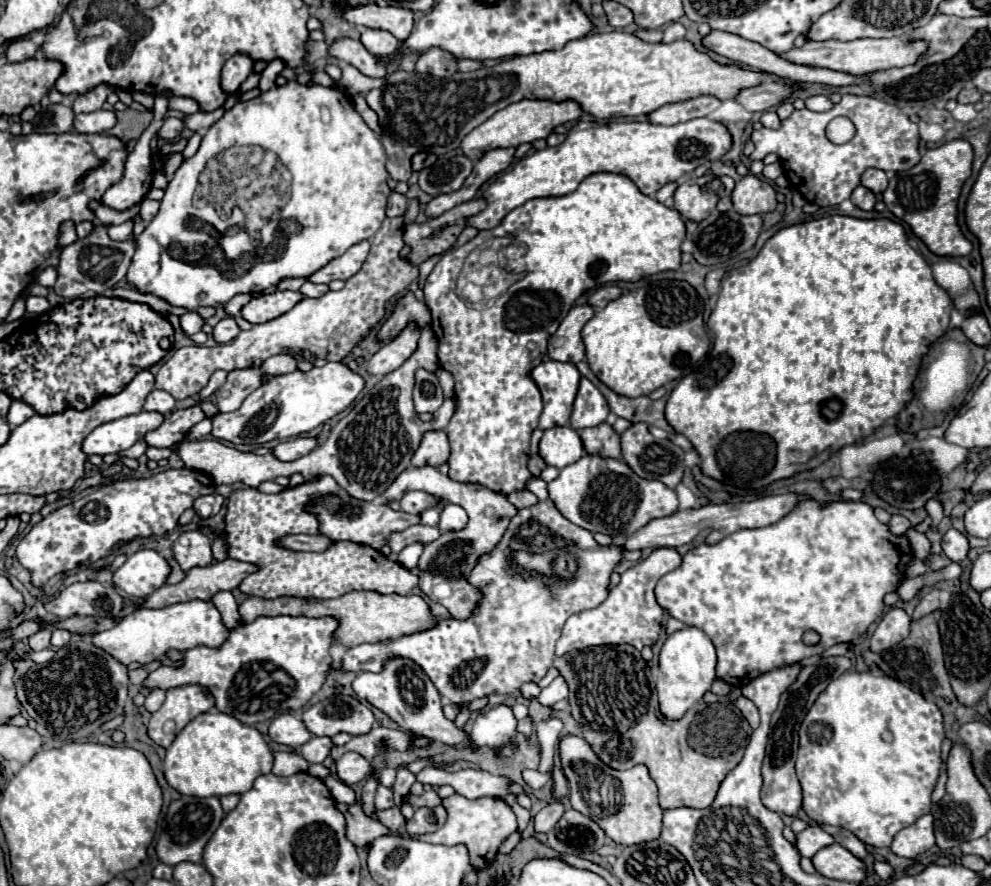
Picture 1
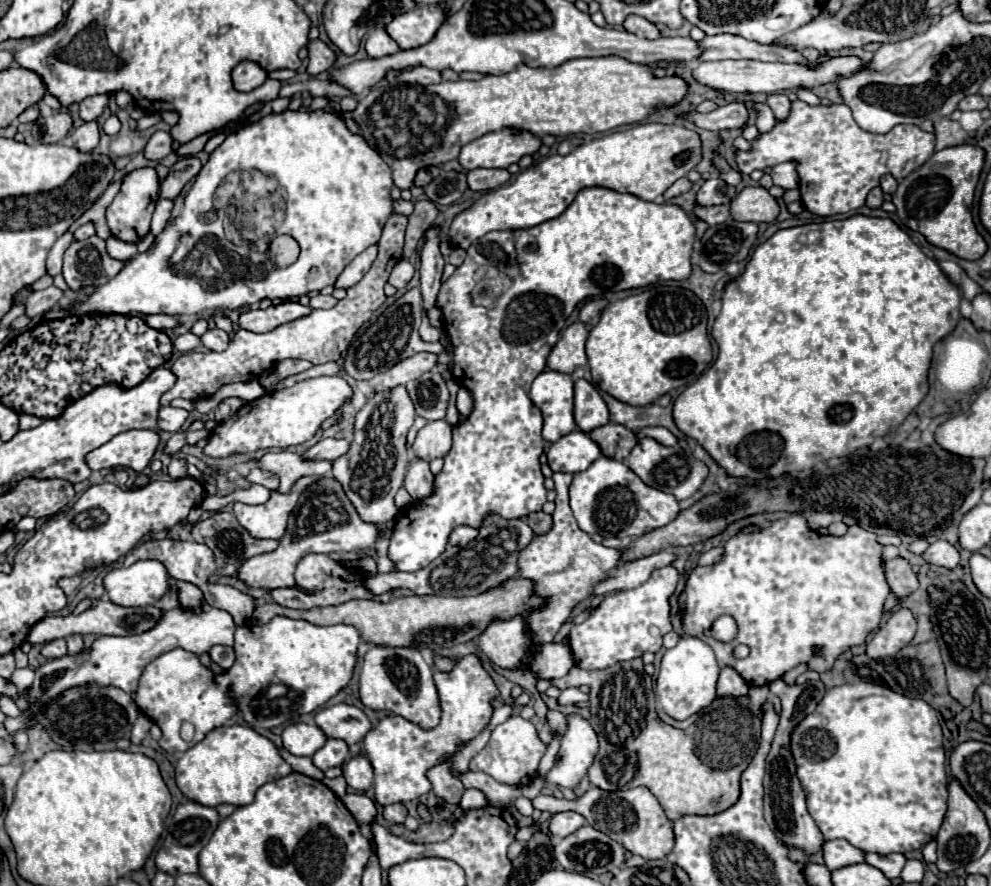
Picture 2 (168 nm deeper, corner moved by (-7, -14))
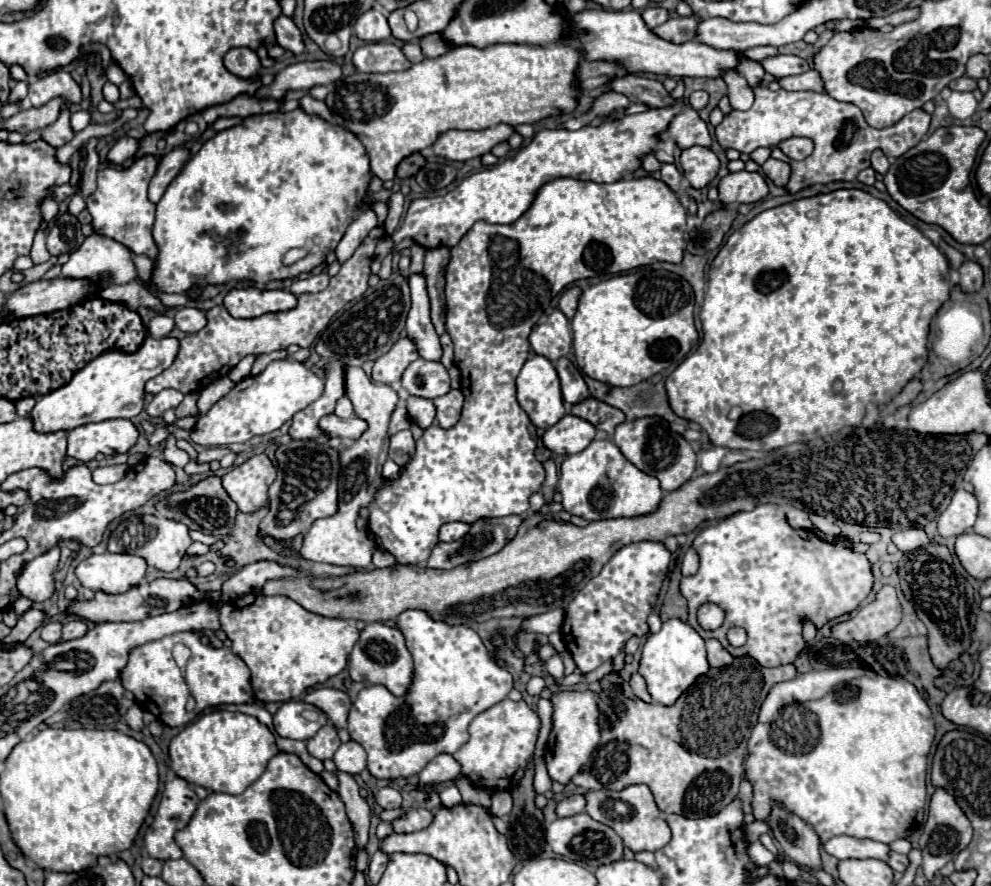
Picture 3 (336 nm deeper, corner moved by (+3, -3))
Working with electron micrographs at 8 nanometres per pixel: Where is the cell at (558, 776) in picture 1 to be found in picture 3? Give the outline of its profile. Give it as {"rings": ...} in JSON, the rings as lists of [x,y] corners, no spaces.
{"rings":[[[556,692],[550,698],[554,712],[552,712],[552,732],[550,742],[546,746],[546,768],[552,780],[560,784],[568,784],[576,772],[588,762],[592,750],[600,740],[598,730],[598,704],[592,692]]]}

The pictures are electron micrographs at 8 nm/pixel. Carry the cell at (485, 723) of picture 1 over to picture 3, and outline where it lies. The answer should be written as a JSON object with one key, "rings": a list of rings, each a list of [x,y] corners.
{"rings":[[[506,698],[472,720],[468,728],[470,740],[460,750],[454,752],[454,758],[462,764],[462,774],[470,778],[474,784],[476,780],[500,778],[508,780],[510,786],[522,780],[526,764],[534,752],[538,730],[540,730],[538,714],[524,700],[512,702],[510,698]]]}

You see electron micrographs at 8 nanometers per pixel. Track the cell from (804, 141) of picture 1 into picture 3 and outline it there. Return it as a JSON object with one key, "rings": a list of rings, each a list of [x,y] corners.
{"rings":[[[754,88],[756,100],[754,106],[748,112],[736,112],[732,110],[730,116],[724,116],[722,124],[716,126],[716,140],[724,150],[756,150],[756,148],[776,148],[778,142],[790,138],[790,136],[808,136],[814,142],[814,152],[812,156],[808,156],[806,160],[790,160],[788,156],[784,156],[782,152],[774,152],[774,158],[784,160],[790,164],[792,174],[790,174],[790,182],[786,186],[786,190],[790,194],[796,194],[804,188],[816,186],[816,184],[832,184],[832,182],[852,182],[856,180],[858,172],[862,172],[864,168],[870,168],[870,154],[874,150],[882,150],[886,154],[886,158],[898,158],[904,152],[908,152],[910,148],[914,148],[928,132],[930,126],[930,114],[926,114],[924,110],[914,110],[910,114],[906,114],[904,118],[900,118],[896,124],[886,126],[886,128],[872,128],[866,124],[866,120],[862,118],[862,112],[846,102],[838,102],[834,98],[830,98],[824,92],[786,92],[786,90],[778,90],[772,92],[770,88]]]}

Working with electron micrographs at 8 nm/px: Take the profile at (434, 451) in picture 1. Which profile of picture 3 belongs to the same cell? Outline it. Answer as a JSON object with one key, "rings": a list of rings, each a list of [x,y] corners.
{"rings":[[[416,396],[408,398],[408,414],[414,424],[418,424],[422,430],[430,428],[434,418],[436,418],[436,408],[432,400],[420,400]]]}

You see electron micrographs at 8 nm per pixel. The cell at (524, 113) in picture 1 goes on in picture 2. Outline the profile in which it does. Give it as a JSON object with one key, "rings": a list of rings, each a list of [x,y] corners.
{"rings":[[[502,129],[464,145],[458,155],[458,163],[466,171],[478,167],[510,167],[512,163],[518,163],[524,155],[536,153],[540,145],[542,141],[532,133],[526,135],[526,131],[522,131],[520,135],[512,129]]]}

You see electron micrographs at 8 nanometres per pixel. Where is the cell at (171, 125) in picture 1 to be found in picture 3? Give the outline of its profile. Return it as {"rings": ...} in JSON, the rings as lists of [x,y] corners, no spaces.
{"rings":[[[124,136],[120,138],[114,148],[108,152],[108,160],[114,162],[114,164],[122,164],[126,158],[132,158],[140,148],[140,142],[136,138],[130,138],[130,136]]]}

